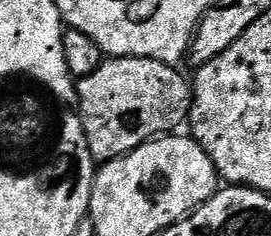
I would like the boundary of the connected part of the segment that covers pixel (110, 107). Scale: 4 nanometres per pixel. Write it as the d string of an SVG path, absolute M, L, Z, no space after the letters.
M110 57L103 60L92 75L81 78L77 82L78 100L76 102L77 116L82 119L81 136L88 151L92 151L95 162L114 161L140 147L145 141L173 134L187 124L190 115L190 105L194 102L194 91L189 80L178 74L179 70L172 65L165 65L156 59L147 57Z

